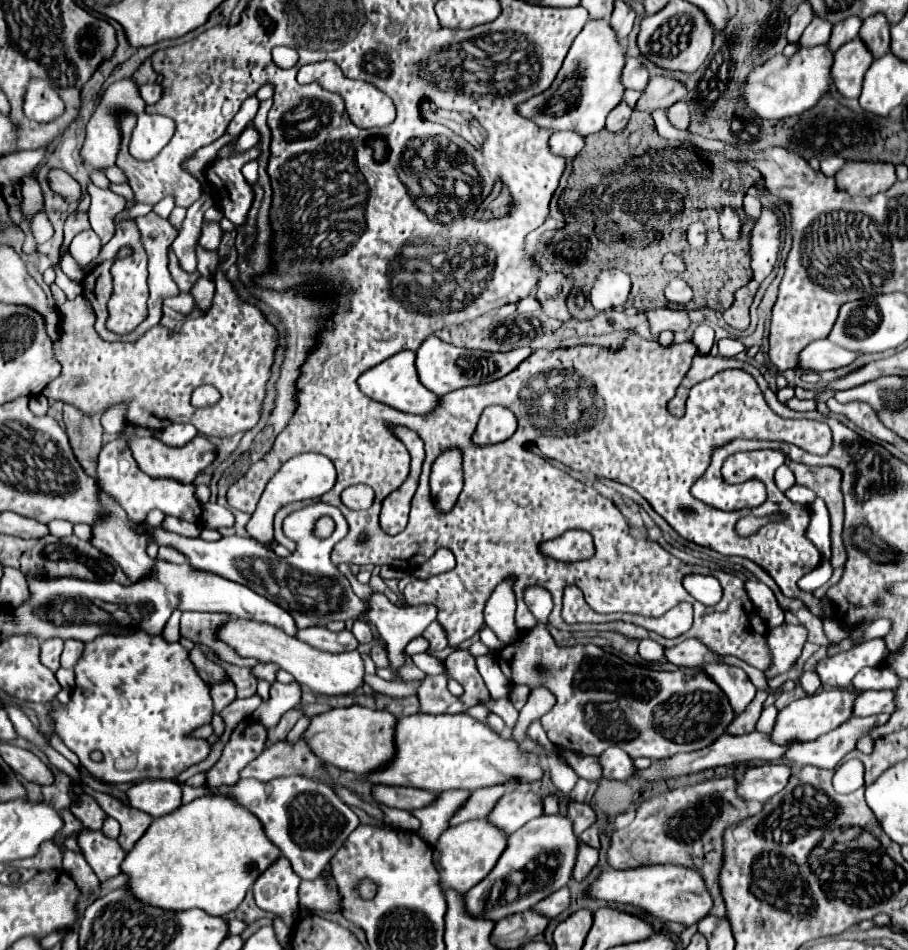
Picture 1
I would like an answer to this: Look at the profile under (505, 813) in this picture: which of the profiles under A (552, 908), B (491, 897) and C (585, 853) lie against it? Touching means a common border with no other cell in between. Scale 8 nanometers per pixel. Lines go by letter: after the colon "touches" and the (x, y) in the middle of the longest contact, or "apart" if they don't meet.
A: apart
B: touches (524, 825)
C: apart

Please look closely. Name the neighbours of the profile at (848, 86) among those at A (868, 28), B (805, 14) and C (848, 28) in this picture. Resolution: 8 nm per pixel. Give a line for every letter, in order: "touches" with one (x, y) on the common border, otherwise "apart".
A: touches (866, 47)
B: apart
C: touches (845, 43)

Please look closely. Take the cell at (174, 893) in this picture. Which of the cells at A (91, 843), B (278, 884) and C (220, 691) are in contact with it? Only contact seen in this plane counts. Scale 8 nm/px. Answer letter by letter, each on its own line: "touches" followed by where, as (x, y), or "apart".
A: touches (121, 862)
B: touches (263, 871)
C: apart

